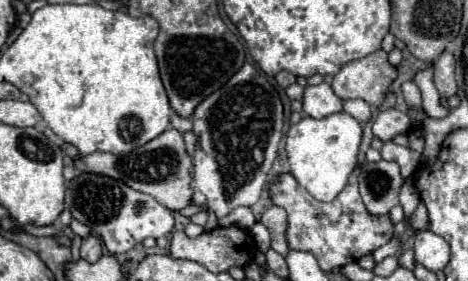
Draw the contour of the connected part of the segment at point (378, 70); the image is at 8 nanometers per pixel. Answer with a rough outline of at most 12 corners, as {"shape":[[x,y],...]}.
{"shape":[[388,54],[348,62],[332,82],[342,100],[380,106],[396,68]]}

